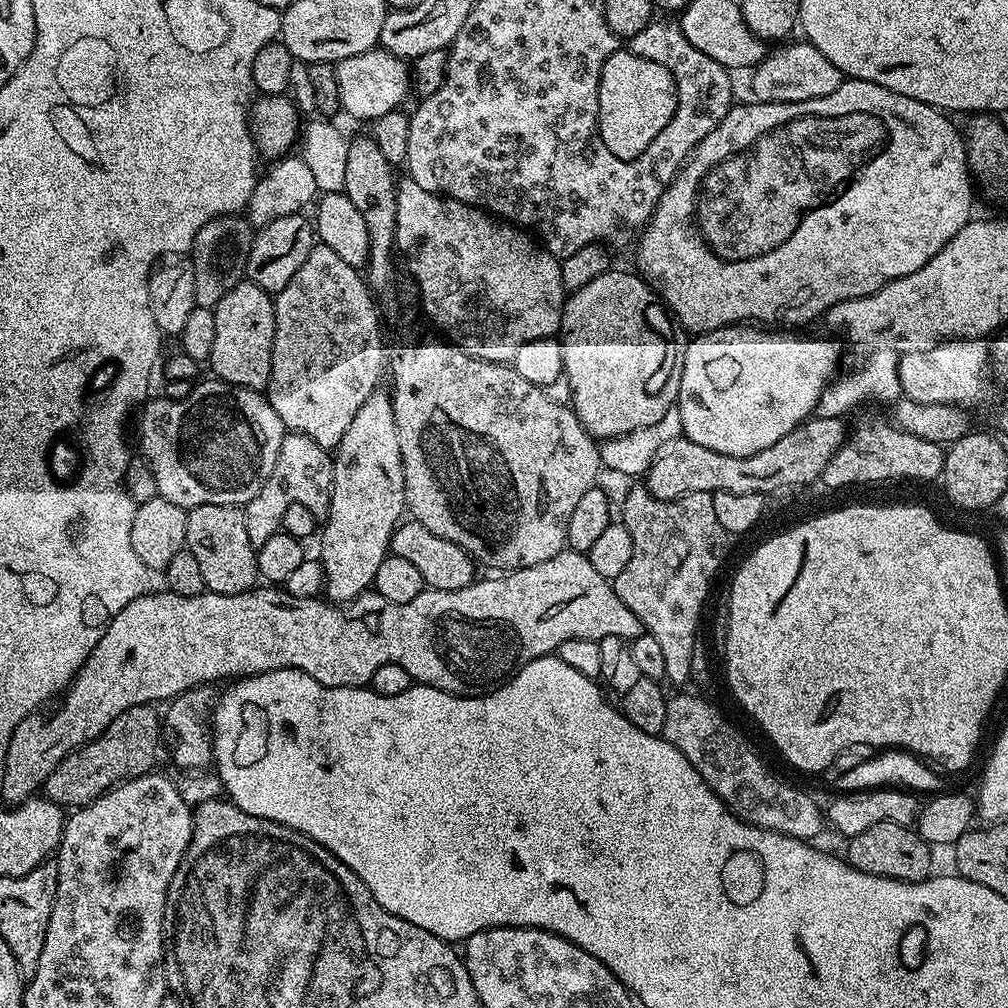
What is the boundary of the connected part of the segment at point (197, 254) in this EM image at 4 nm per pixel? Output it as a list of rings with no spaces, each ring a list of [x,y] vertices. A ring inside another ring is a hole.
[[[240,214],[219,216],[198,230],[190,253],[194,266],[194,298],[198,308],[215,309],[216,303],[245,279],[253,235],[252,225]]]

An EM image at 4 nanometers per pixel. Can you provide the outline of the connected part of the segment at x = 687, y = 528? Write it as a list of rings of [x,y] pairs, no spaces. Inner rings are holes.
[[[647,487],[632,488],[624,496],[622,522],[630,530],[630,538],[634,538],[634,549],[630,563],[622,574],[618,574],[614,587],[619,600],[625,602],[636,617],[641,619],[654,616],[654,612],[672,612],[684,596],[692,610],[696,610],[698,604],[707,603],[712,580],[724,560],[724,547],[730,541],[729,533],[722,530],[718,517],[714,515],[712,493],[699,492],[676,500],[659,500],[648,493]]]

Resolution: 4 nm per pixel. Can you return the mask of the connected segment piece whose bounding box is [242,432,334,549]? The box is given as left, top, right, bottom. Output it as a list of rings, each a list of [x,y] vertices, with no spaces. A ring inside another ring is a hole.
[[[288,432],[284,435],[282,446],[278,450],[278,462],[274,462],[274,470],[270,470],[270,478],[266,478],[266,486],[262,486],[262,490],[258,490],[258,494],[254,494],[254,498],[250,498],[250,502],[243,505],[242,508],[246,522],[246,534],[250,534],[253,548],[260,548],[262,542],[266,542],[266,538],[281,531],[280,523],[282,514],[286,514],[286,506],[301,504],[306,506],[306,510],[310,510],[310,514],[314,514],[317,518],[327,517],[332,493],[333,459],[333,453],[329,449],[318,446],[318,442],[314,442],[314,438],[306,438],[297,432]]]

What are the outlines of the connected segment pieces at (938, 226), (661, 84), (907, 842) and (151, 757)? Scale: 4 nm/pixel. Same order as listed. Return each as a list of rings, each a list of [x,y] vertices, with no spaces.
[[[851,78],[841,82],[834,94],[826,94],[822,98],[806,102],[751,103],[737,103],[726,118],[714,126],[714,130],[697,142],[691,155],[661,194],[652,216],[648,217],[634,244],[635,271],[660,297],[675,323],[683,331],[685,328],[692,332],[688,334],[713,332],[745,322],[759,322],[768,326],[771,320],[780,320],[787,312],[790,323],[808,324],[815,316],[816,319],[823,317],[838,302],[869,296],[892,280],[914,274],[914,270],[922,270],[922,266],[926,266],[926,262],[930,262],[930,258],[934,258],[934,254],[938,254],[938,250],[942,250],[942,246],[946,246],[946,242],[950,242],[950,238],[954,238],[954,234],[958,234],[958,230],[973,219],[974,180],[968,167],[966,140],[961,129],[959,132],[941,109],[932,108],[914,98],[906,98],[894,90],[886,90],[886,86]]]
[[[618,48],[603,63],[599,74],[599,114],[597,132],[603,145],[623,161],[636,159],[662,132],[676,113],[676,80],[662,64]]]
[[[874,822],[870,830],[851,837],[847,841],[846,859],[852,867],[866,874],[878,874],[882,878],[894,878],[902,882],[922,882],[933,875],[933,845],[920,837],[915,827],[898,822]]]
[[[151,704],[130,706],[96,740],[71,752],[57,766],[54,774],[46,778],[42,789],[47,799],[54,801],[68,810],[84,807],[94,802],[103,792],[109,792],[117,784],[132,780],[135,776],[146,776],[153,771],[156,755],[162,752],[162,716]]]

